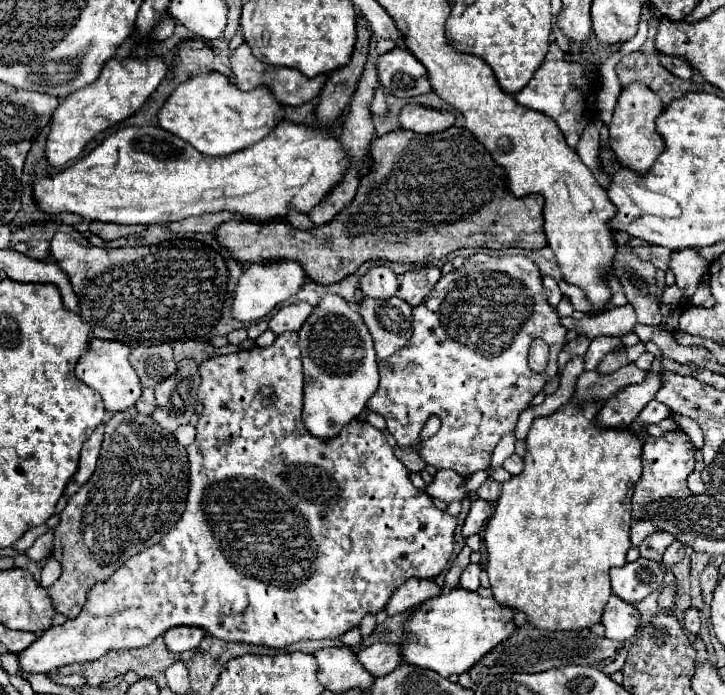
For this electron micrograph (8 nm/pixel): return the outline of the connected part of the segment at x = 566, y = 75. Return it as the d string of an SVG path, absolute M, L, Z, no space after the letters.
M544 61L540 69L534 73L532 81L514 95L514 99L534 111L540 111L548 117L552 117L558 127L562 129L566 143L570 147L576 147L580 141L582 131L586 129L588 121L594 119L596 107L594 107L594 93L590 83L584 79L584 69L588 61Z

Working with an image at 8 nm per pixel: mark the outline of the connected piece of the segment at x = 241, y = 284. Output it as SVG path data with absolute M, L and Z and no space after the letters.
M262 261L262 263L250 263L244 269L244 275L240 277L236 291L234 291L234 305L232 315L238 321L258 321L264 319L278 303L284 303L286 299L294 297L306 283L306 273L298 261Z

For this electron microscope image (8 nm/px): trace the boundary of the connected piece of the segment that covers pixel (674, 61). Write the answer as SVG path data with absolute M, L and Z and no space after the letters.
M660 55L660 61L662 61L662 65L670 71L670 73L674 73L676 77L680 77L680 79L690 79L692 77L692 65L688 63L688 61L684 61L684 59L680 59L680 57L672 57L672 55Z

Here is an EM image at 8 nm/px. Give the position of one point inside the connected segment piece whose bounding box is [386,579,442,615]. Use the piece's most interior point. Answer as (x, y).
(413, 592)

